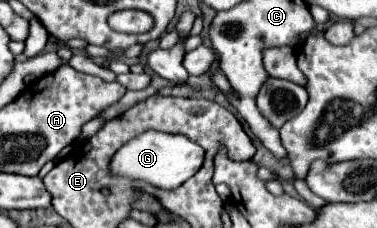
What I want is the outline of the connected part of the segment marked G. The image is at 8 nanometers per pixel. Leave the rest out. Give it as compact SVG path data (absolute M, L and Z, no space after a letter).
M148 130L142 132L140 136L134 136L132 140L128 140L128 144L122 144L118 152L114 152L110 160L110 172L130 180L146 182L158 190L176 190L180 188L180 184L184 184L200 170L202 160L204 150L186 136Z

